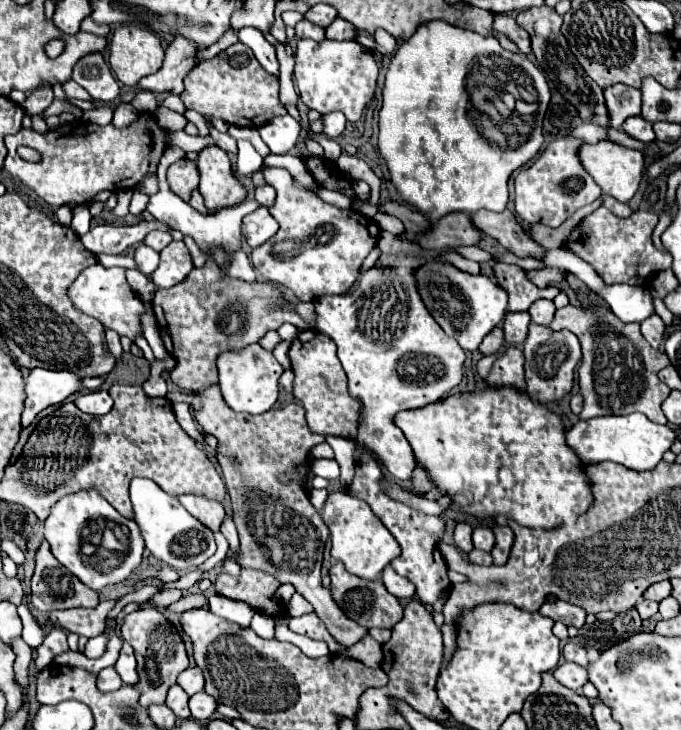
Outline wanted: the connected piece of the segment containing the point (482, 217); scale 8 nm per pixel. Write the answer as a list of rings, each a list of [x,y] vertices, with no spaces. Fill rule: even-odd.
[[[506,208],[504,212],[490,212],[490,210],[478,210],[478,214],[472,214],[474,224],[484,230],[488,236],[496,238],[504,248],[514,252],[516,256],[538,256],[542,258],[548,250],[540,246],[516,220],[516,216]]]

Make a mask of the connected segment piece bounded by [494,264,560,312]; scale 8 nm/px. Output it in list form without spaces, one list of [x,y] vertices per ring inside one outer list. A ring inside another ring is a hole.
[[[496,264],[494,272],[496,272],[496,282],[502,288],[506,288],[506,292],[510,296],[508,312],[528,310],[530,304],[540,300],[540,298],[554,300],[554,296],[560,292],[558,286],[546,286],[546,288],[534,286],[528,280],[526,272],[520,266],[514,266],[514,264]]]

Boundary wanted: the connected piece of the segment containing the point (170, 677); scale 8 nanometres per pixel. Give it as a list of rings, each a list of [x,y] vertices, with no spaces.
[[[140,608],[124,616],[120,630],[122,638],[134,648],[138,662],[138,682],[134,684],[134,688],[140,692],[140,706],[148,708],[150,704],[162,704],[166,700],[168,688],[176,682],[178,674],[188,668],[188,656],[180,634],[156,608]]]

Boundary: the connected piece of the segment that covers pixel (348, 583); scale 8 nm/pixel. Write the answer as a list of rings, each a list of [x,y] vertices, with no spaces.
[[[336,562],[332,568],[330,568],[330,592],[332,592],[332,598],[334,602],[344,610],[344,614],[358,622],[360,626],[364,628],[392,628],[396,622],[402,620],[402,606],[398,602],[398,598],[394,598],[386,586],[382,584],[382,580],[374,580],[374,582],[368,582],[368,580],[362,580],[358,576],[352,576],[350,572],[346,572],[346,568],[342,566],[342,562]]]

